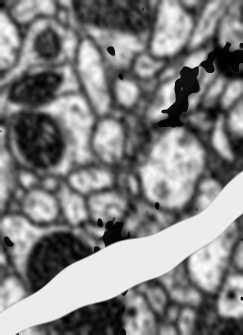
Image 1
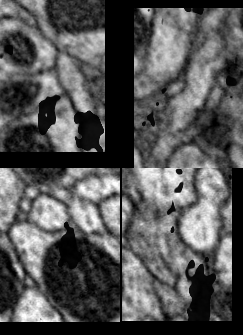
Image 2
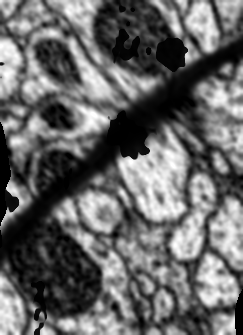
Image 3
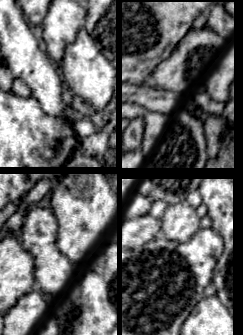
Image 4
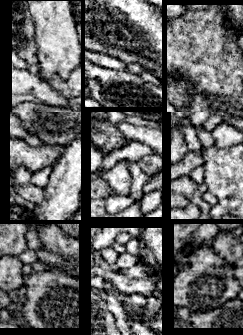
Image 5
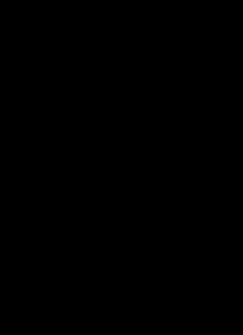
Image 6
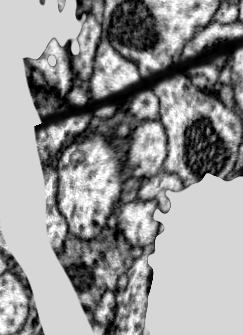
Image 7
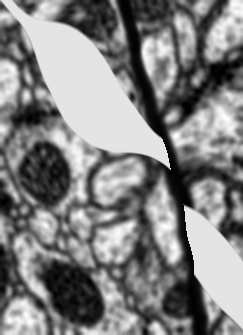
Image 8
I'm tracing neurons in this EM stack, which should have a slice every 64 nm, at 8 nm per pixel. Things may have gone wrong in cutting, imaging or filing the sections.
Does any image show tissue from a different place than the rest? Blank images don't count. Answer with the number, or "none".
5

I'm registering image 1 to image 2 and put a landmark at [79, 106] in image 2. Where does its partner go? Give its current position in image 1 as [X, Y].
[96, 105]

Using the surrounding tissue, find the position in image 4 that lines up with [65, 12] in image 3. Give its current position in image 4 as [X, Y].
[187, 19]

